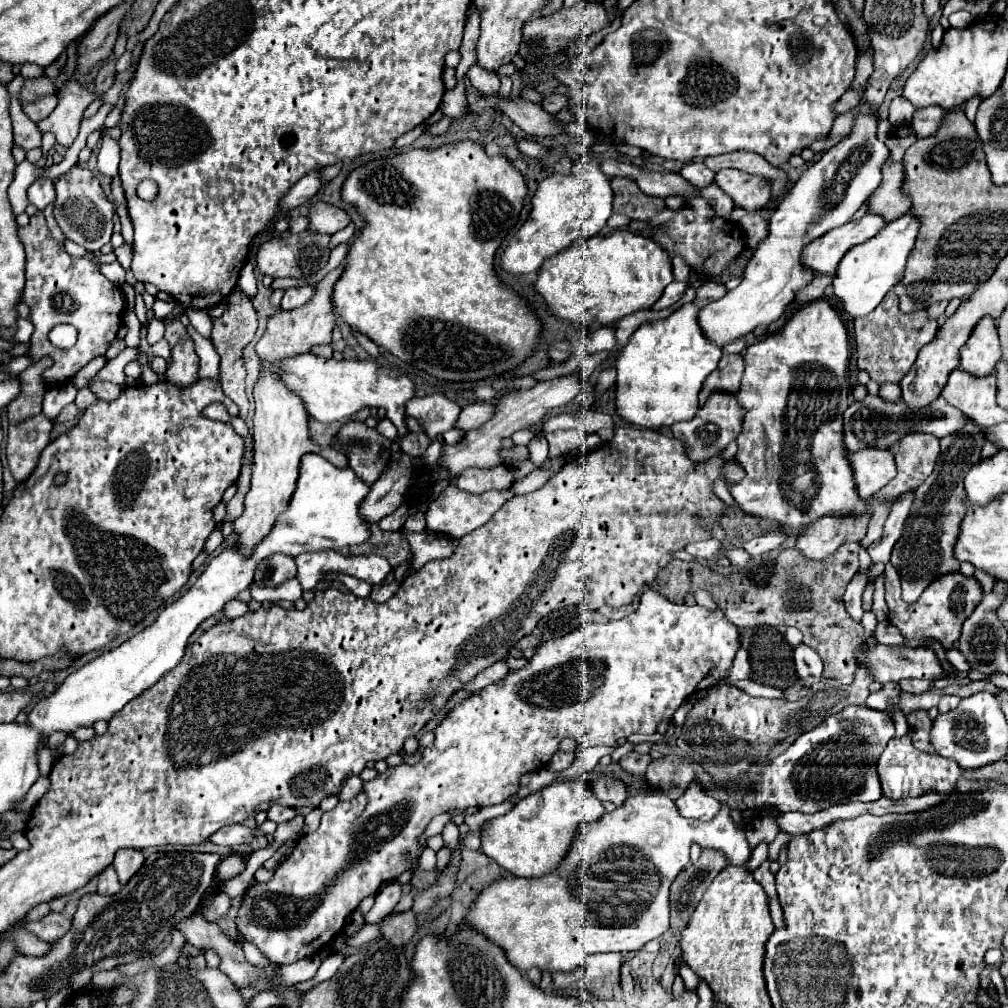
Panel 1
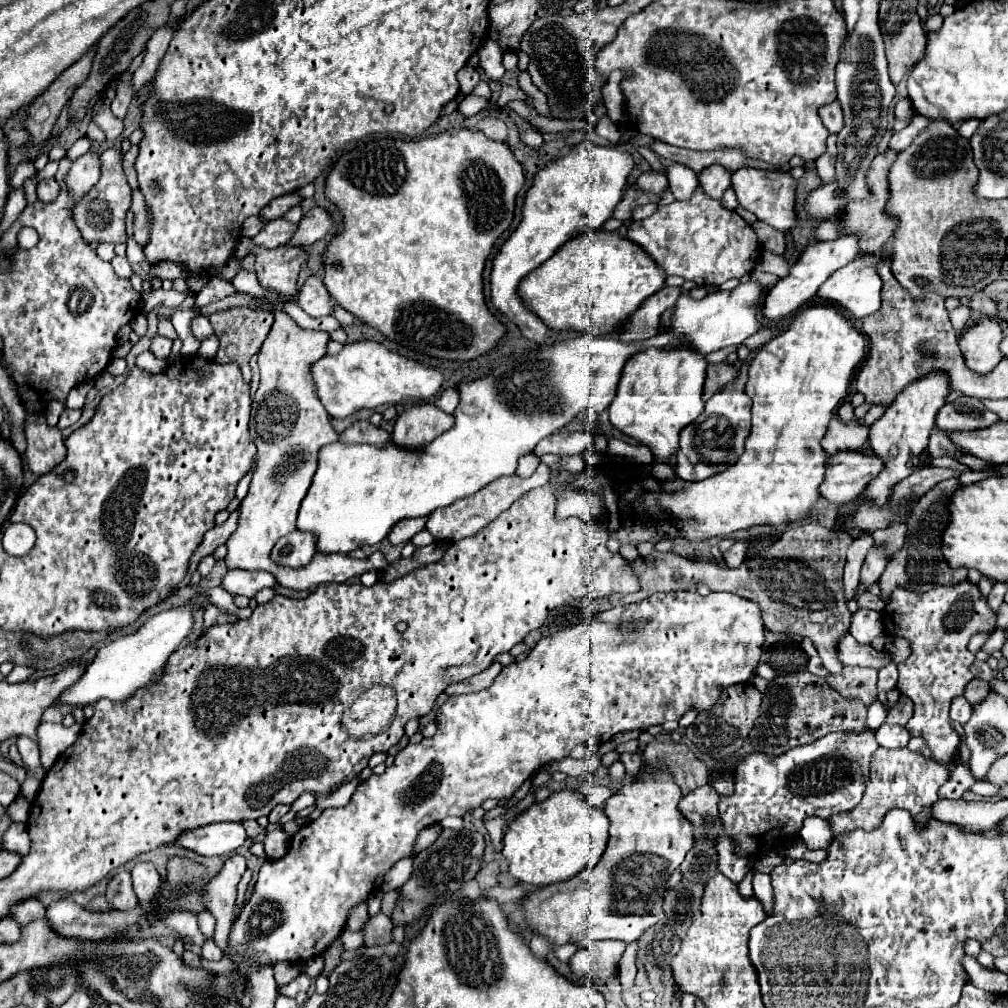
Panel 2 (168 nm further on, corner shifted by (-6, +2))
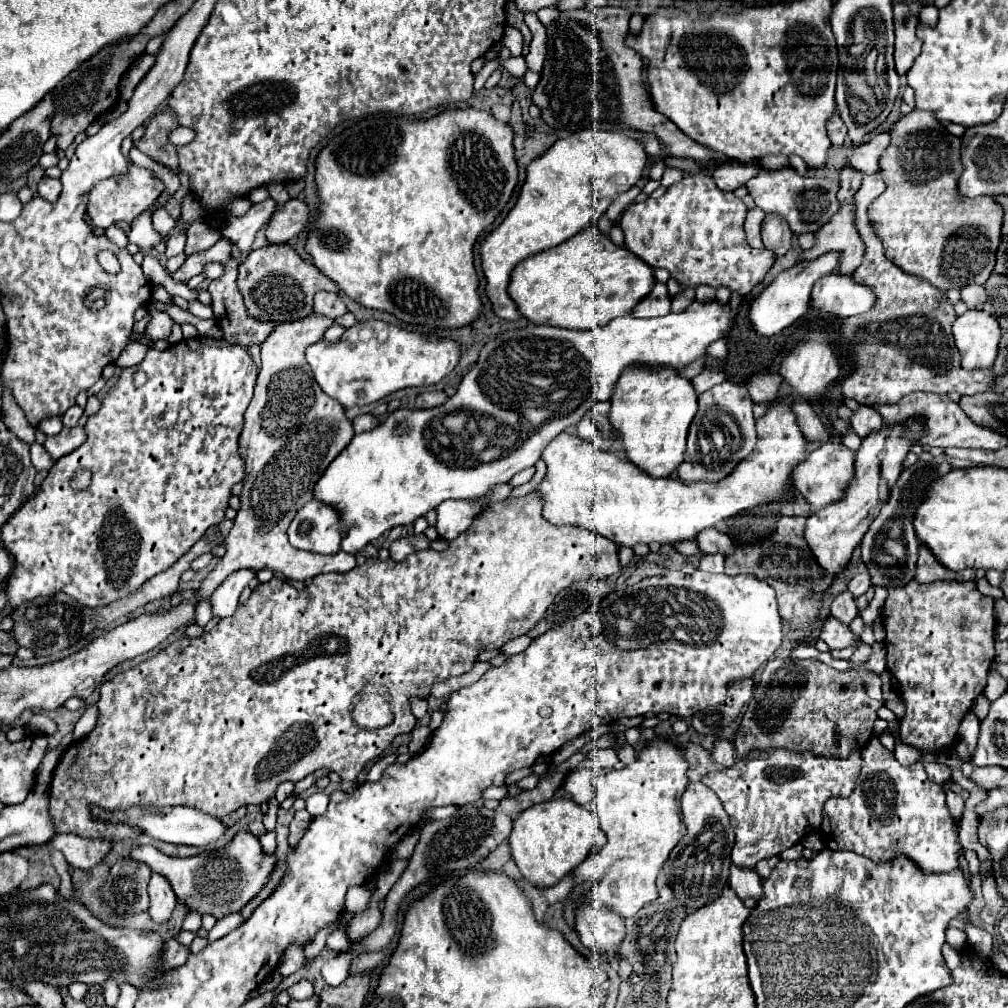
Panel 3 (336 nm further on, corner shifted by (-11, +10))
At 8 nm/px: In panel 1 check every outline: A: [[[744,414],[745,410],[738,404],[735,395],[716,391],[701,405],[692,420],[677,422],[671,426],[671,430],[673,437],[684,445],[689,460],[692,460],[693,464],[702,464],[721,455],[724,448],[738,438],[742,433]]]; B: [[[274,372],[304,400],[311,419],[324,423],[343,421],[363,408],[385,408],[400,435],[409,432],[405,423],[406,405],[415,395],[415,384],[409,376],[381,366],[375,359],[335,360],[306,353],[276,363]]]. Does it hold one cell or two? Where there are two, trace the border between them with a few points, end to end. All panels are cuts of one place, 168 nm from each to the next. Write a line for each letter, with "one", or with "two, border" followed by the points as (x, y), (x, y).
A: one
B: one

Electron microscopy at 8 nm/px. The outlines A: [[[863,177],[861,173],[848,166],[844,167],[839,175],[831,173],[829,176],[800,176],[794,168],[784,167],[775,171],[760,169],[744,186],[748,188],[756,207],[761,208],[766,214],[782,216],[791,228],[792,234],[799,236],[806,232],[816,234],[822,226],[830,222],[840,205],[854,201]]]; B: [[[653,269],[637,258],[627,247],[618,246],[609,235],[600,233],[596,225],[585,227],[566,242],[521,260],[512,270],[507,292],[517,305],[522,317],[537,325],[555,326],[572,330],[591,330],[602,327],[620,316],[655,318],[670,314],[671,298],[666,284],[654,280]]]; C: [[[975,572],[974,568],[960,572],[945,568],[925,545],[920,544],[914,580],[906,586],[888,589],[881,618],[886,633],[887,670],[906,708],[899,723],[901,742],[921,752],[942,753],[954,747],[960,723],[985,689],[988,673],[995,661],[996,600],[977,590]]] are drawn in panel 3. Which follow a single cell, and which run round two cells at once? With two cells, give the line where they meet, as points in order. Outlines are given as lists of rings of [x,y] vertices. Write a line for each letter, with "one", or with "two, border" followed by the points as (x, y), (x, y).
A: two, border (839, 175), (840, 187), (837, 192), (837, 201), (840, 204)
B: two, border (656, 282), (646, 296), (630, 311), (631, 314)
C: two, border (914, 580), (920, 582), (944, 579), (975, 581)

